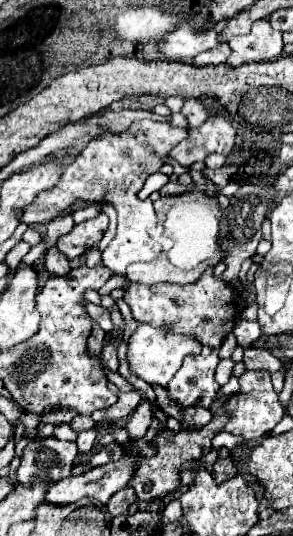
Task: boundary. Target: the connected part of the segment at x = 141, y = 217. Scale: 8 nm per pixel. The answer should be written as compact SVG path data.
M138 120L124 132L106 132L100 138L94 138L86 144L86 148L68 164L64 176L60 176L58 184L50 190L40 192L32 204L28 204L20 222L24 224L46 224L64 212L72 212L72 204L76 198L94 200L94 202L110 202L118 212L118 232L116 238L102 252L103 264L114 274L124 274L126 268L134 262L148 262L160 254L160 244L156 242L152 230L156 230L156 212L152 200L140 200L136 194L140 192L144 180L158 172L168 156L170 148L184 140L186 128L172 128L166 122Z

